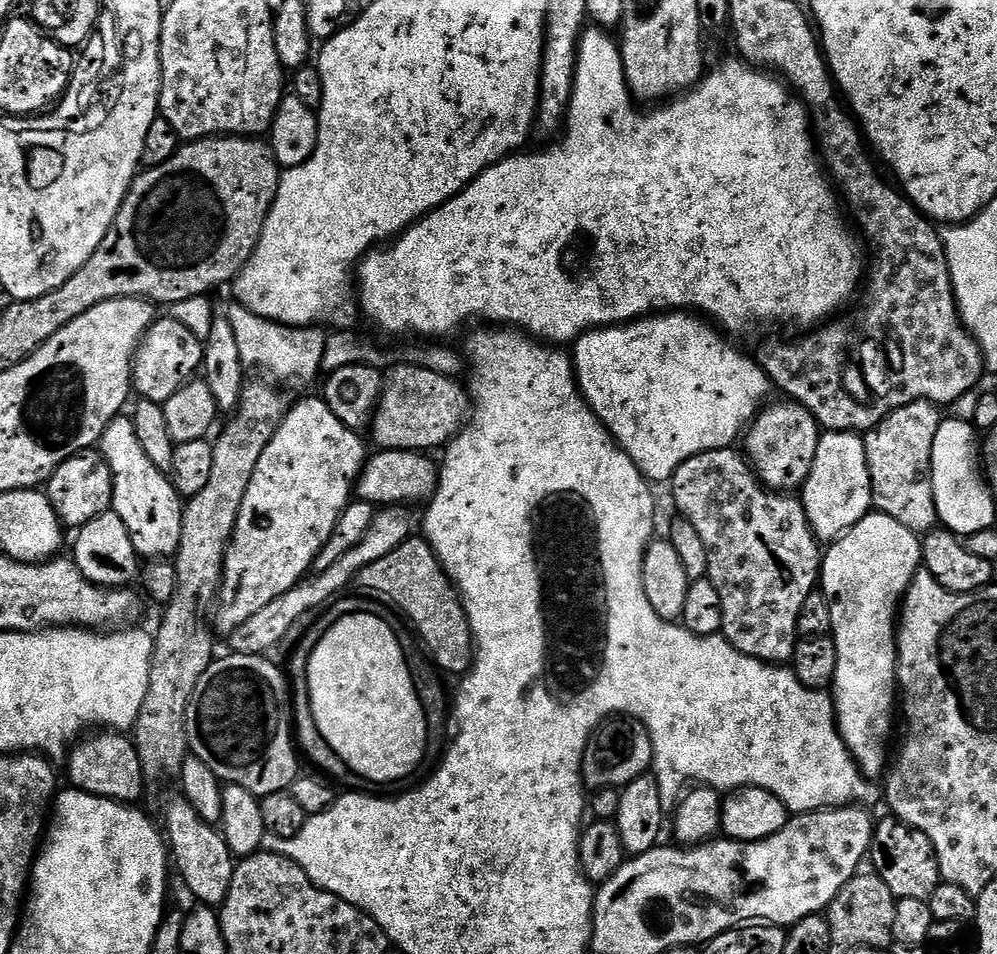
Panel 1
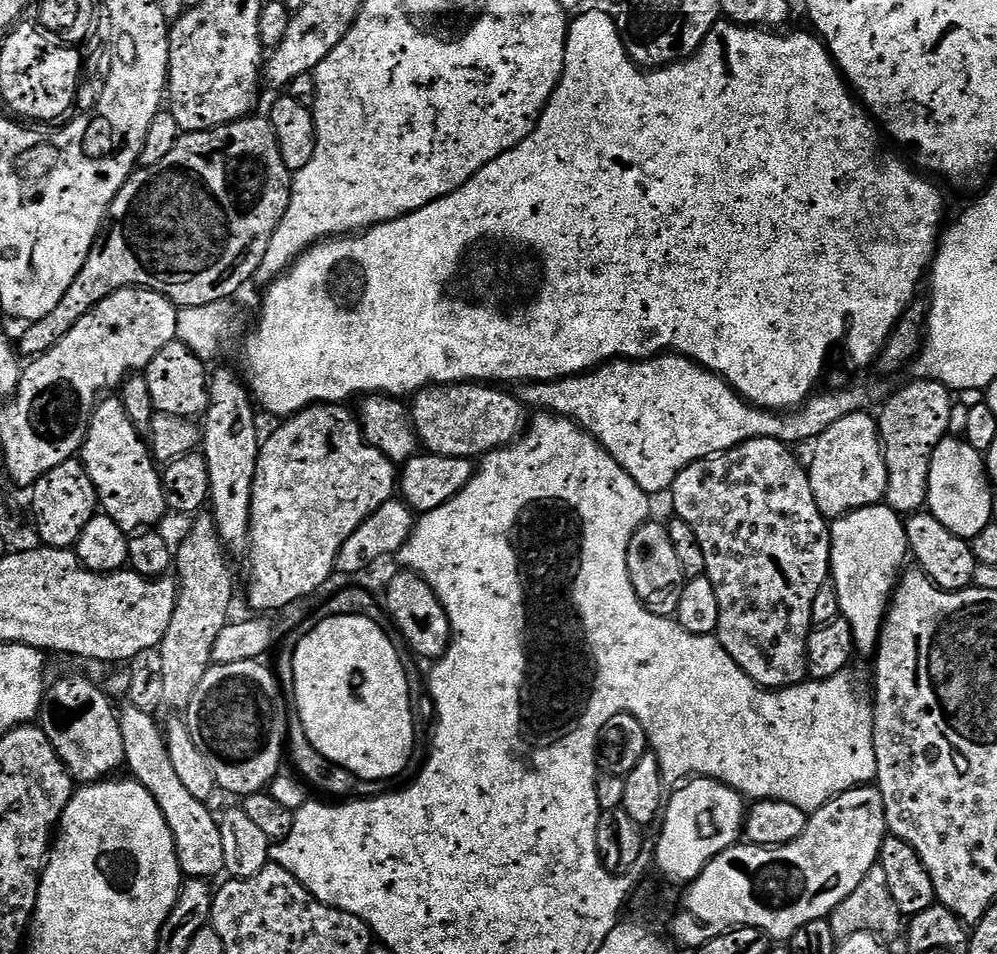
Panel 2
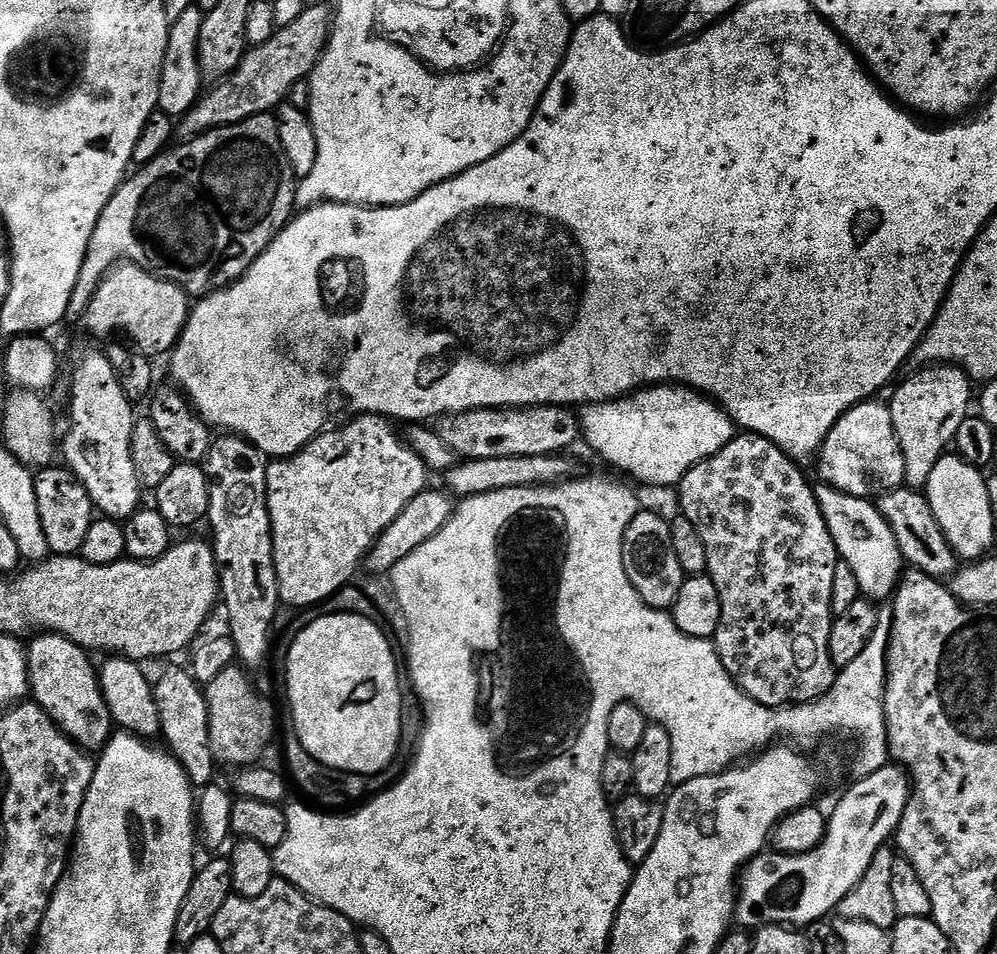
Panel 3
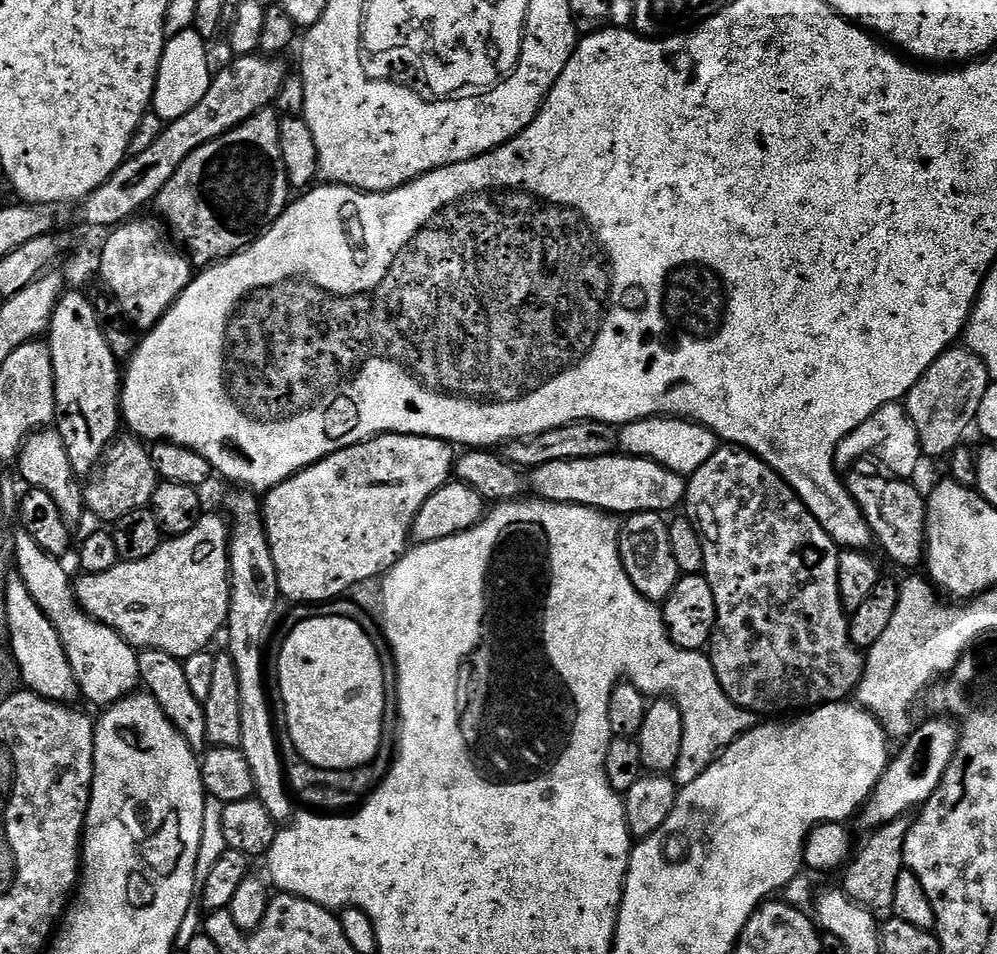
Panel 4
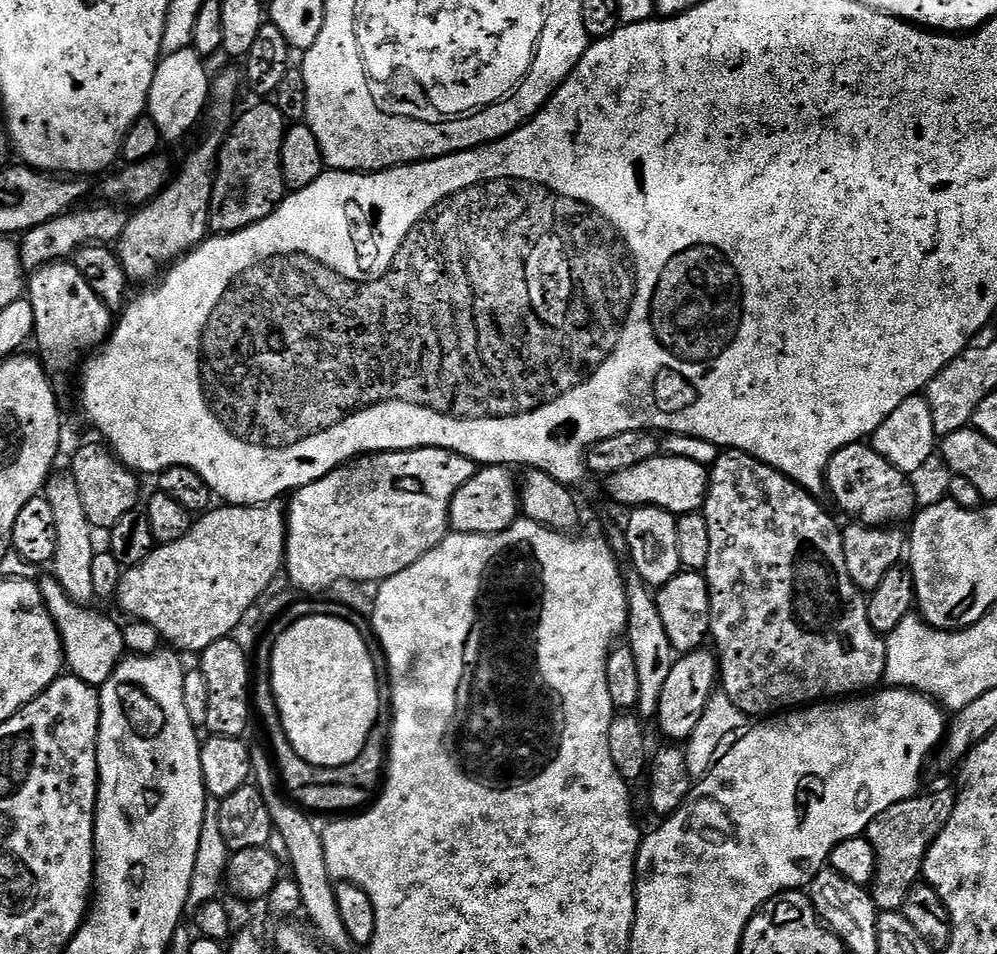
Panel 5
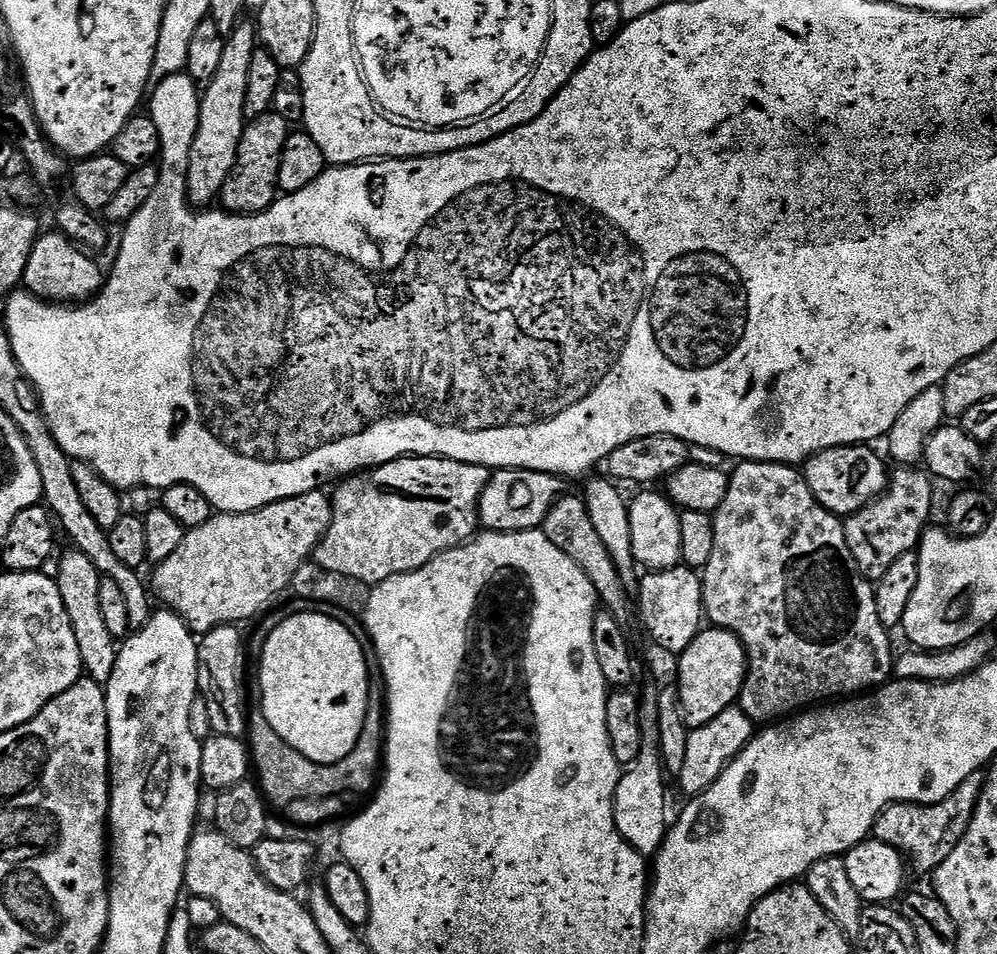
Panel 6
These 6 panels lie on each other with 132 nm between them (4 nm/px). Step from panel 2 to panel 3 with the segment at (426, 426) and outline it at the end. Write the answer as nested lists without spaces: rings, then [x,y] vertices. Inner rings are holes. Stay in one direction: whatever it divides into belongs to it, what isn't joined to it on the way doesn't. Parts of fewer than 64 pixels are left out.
[[[542,404],[538,408],[483,408],[473,412],[454,412],[439,421],[438,431],[442,442],[450,446],[457,457],[466,460],[486,458],[534,458],[567,453],[581,439],[580,420],[571,407]]]

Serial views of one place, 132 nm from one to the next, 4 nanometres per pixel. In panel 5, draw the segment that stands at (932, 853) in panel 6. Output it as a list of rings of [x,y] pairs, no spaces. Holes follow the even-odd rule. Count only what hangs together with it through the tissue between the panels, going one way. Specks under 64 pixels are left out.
[[[951,787],[941,792],[917,794],[908,800],[898,802],[874,822],[870,822],[866,838],[874,850],[876,873],[870,885],[872,901],[880,912],[900,912],[906,902],[906,894],[921,879],[924,870],[924,859],[944,824],[950,822],[950,814],[956,805],[956,793]],[[925,795],[925,796],[924,796]]]

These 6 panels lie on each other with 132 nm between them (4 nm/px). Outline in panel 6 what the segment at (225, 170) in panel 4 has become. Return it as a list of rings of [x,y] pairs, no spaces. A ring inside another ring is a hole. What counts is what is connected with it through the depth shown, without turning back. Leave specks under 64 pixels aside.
[[[273,111],[259,116],[245,127],[242,142],[238,146],[234,170],[230,170],[230,178],[226,178],[226,186],[222,193],[223,211],[237,216],[255,216],[257,212],[267,212],[269,206],[278,199],[278,162],[282,158],[282,146],[286,146],[289,131],[290,125],[286,118],[278,118],[278,114]]]

